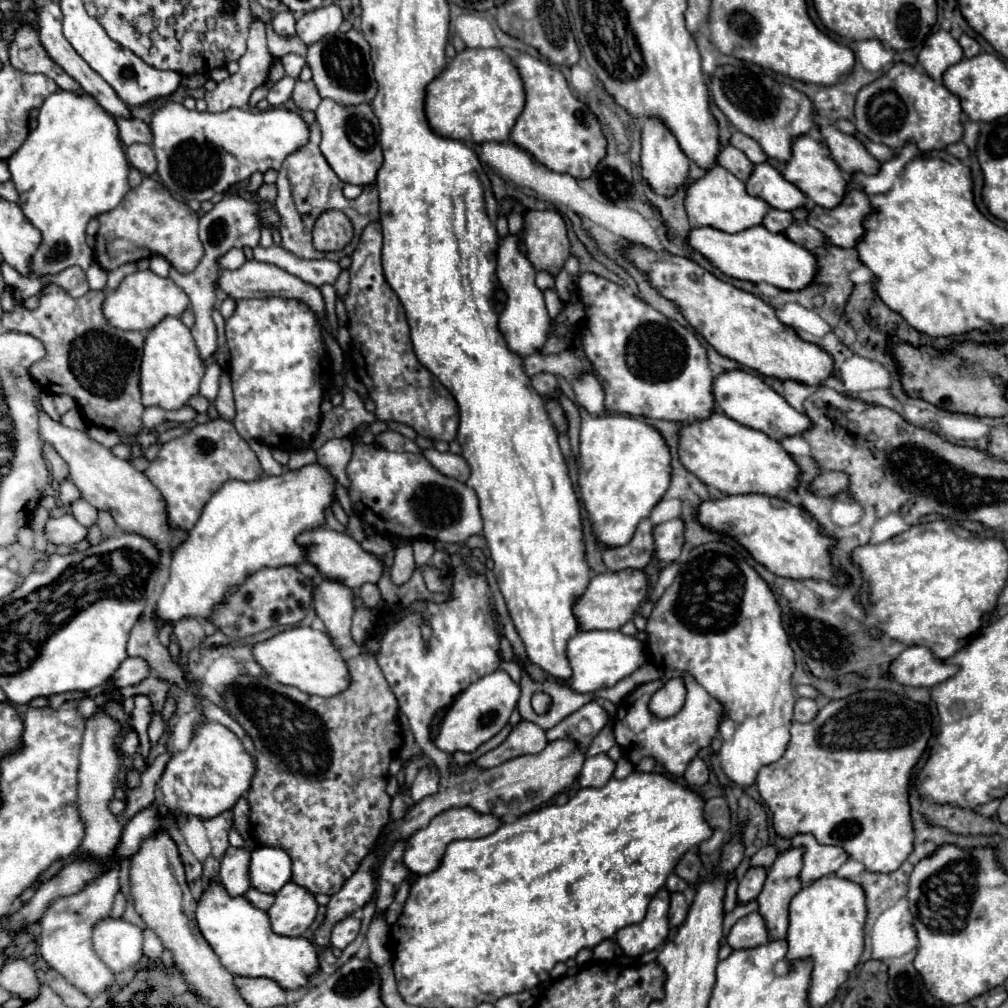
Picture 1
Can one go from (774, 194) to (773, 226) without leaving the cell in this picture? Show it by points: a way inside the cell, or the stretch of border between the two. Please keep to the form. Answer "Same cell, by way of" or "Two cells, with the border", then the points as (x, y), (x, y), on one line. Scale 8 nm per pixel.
Two cells, with the border (769, 207), (777, 208), (778, 210), (791, 211)

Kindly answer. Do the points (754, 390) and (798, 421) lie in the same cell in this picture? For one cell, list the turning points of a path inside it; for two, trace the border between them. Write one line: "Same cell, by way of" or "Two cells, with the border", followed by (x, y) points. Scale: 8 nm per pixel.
Same cell, by way of (770, 402)

